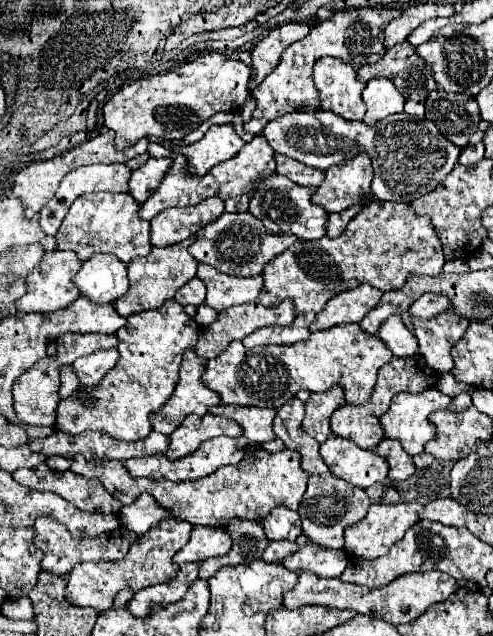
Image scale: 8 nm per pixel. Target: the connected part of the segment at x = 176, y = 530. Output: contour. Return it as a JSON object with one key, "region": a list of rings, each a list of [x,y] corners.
{"region":[[[169,518],[163,520],[161,524],[153,526],[149,534],[141,536],[127,552],[127,556],[119,562],[101,562],[101,564],[77,564],[77,568],[73,568],[69,572],[67,578],[67,590],[65,590],[65,598],[69,600],[71,606],[97,608],[99,612],[109,610],[113,606],[115,594],[123,588],[133,588],[143,590],[147,586],[153,584],[161,584],[161,582],[169,582],[177,576],[177,566],[173,566],[171,558],[177,550],[181,550],[181,546],[189,540],[191,536],[191,524]]]}

